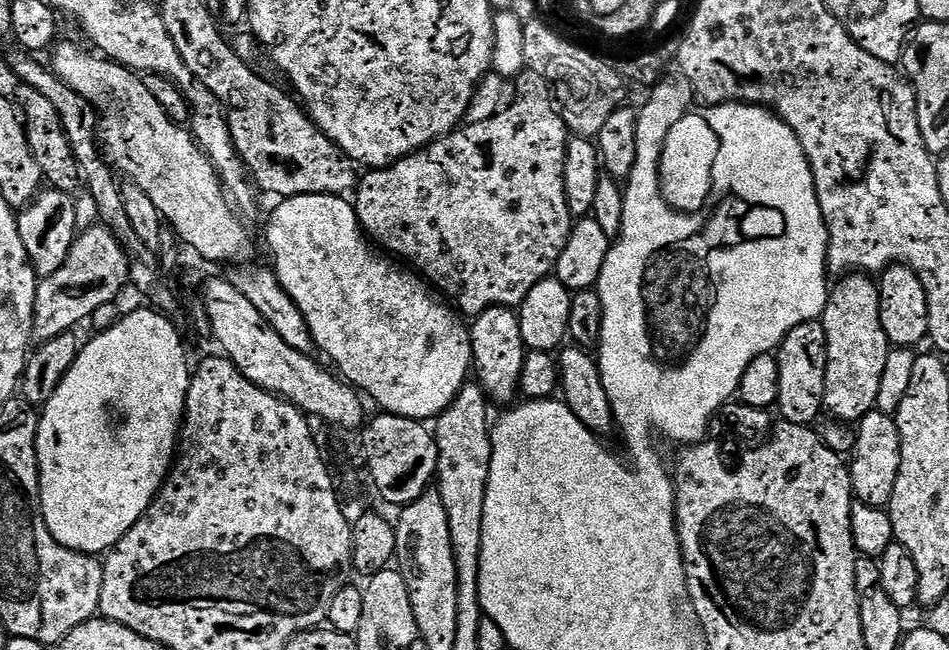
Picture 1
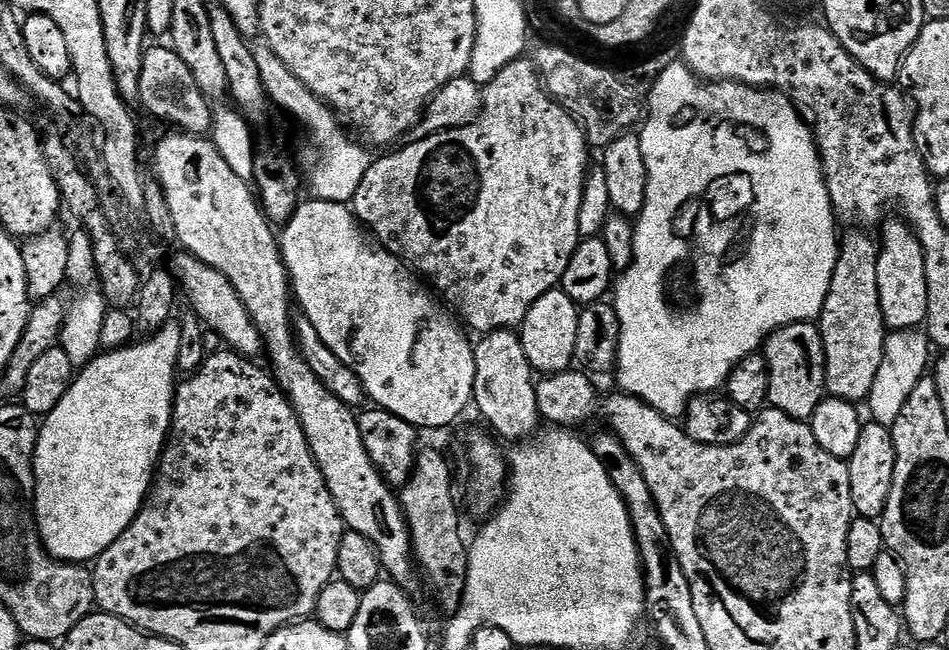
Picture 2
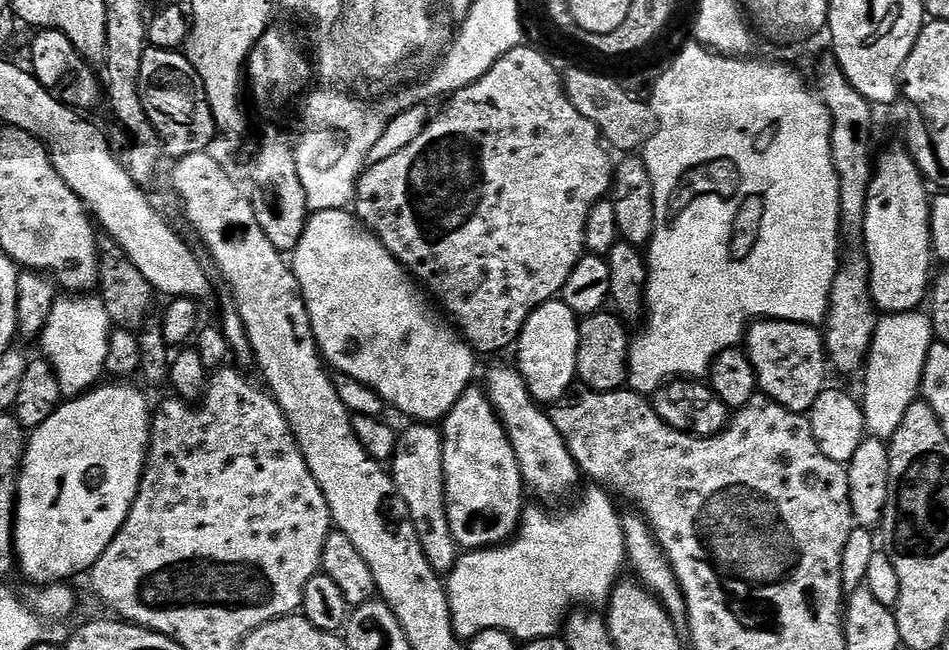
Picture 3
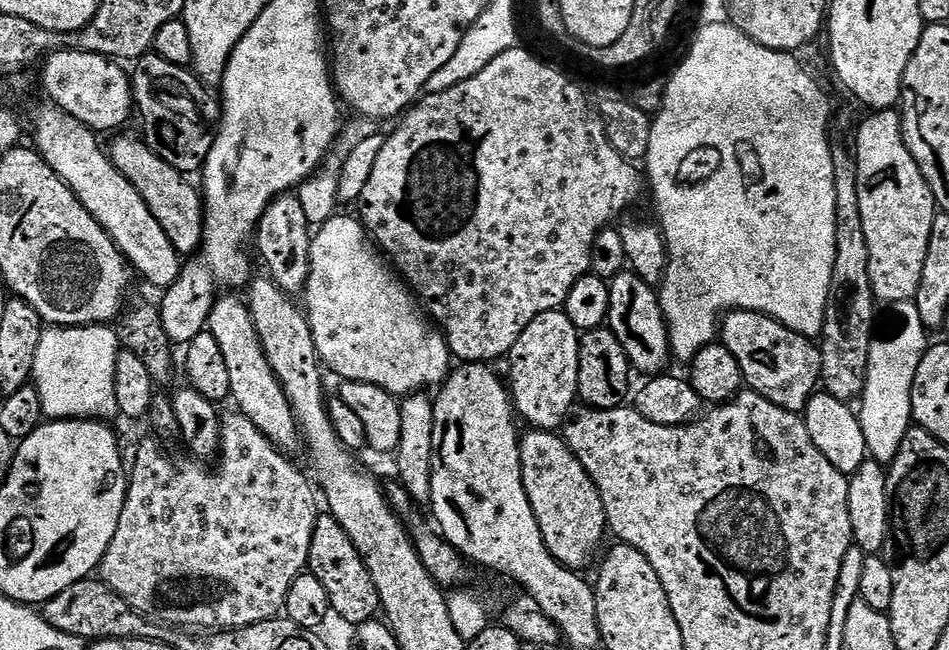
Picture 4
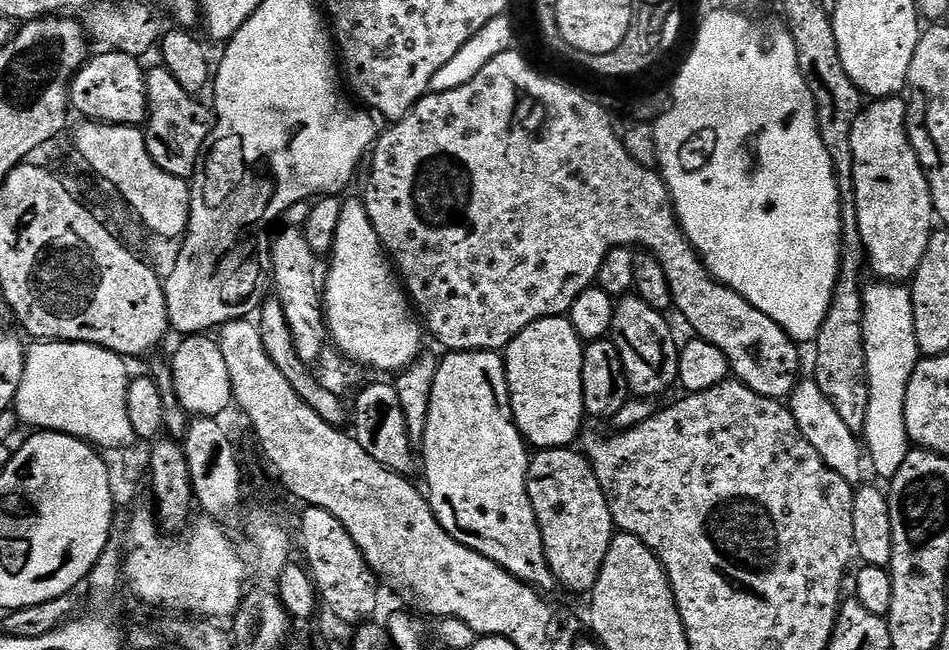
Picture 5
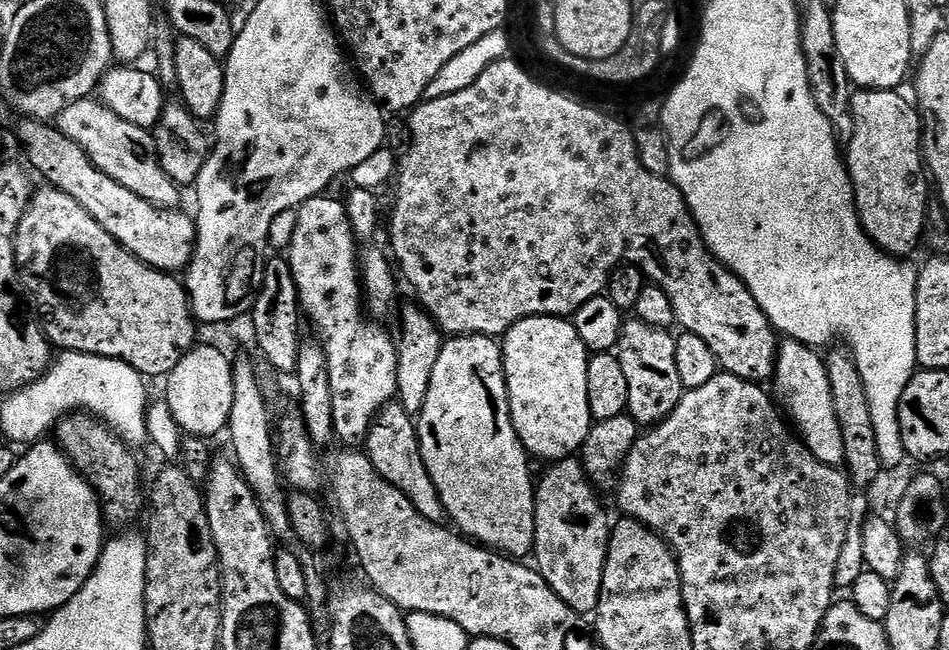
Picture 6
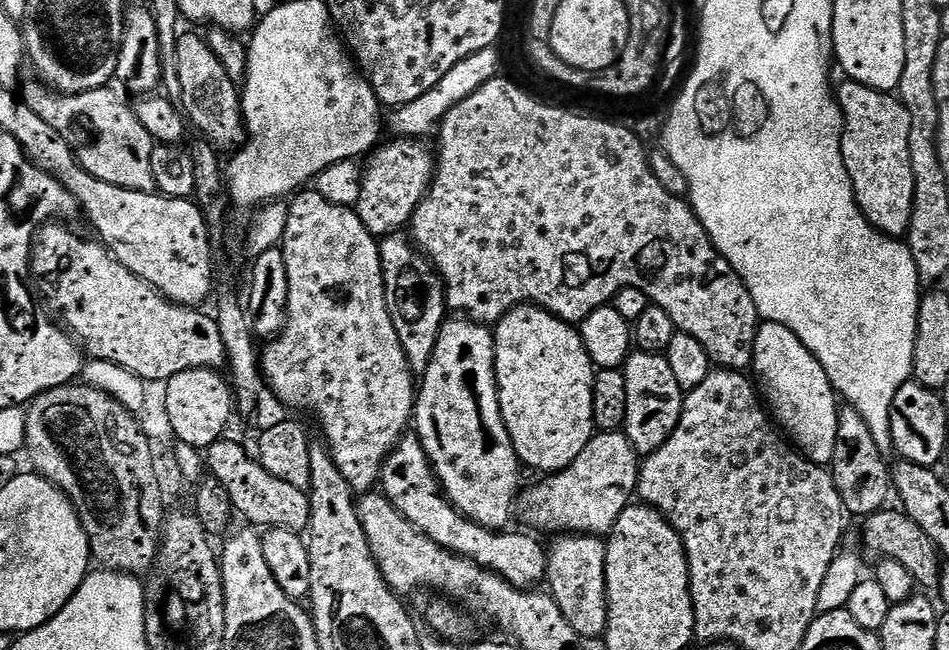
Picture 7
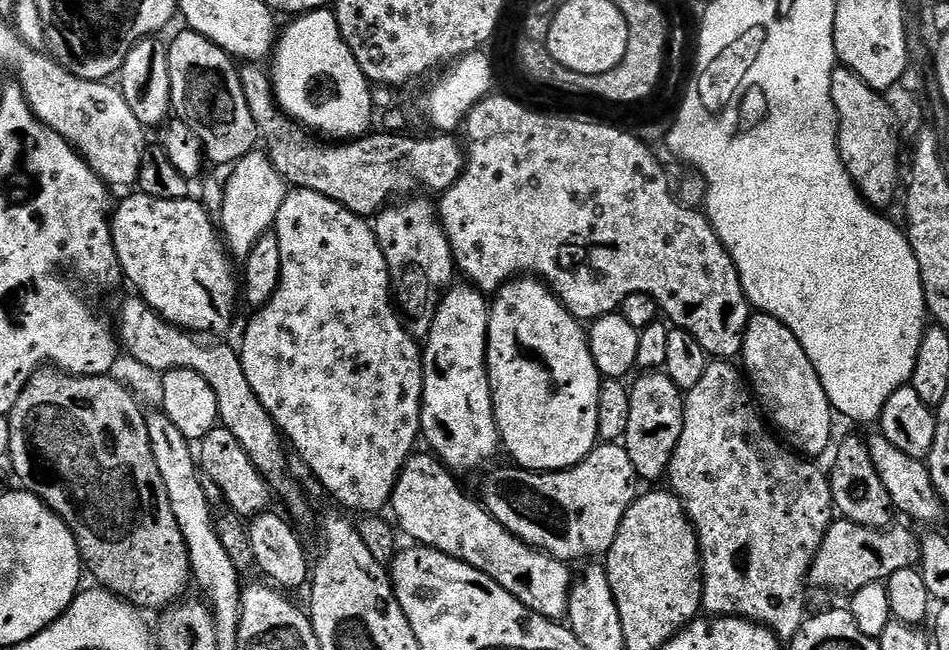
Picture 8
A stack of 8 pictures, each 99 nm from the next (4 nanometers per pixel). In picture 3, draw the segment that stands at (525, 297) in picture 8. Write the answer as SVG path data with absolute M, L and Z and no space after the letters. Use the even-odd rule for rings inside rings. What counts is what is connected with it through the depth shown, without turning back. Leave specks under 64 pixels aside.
M560 298L547 300L526 318L526 326L522 326L520 337L514 345L514 360L537 404L559 405L567 397L564 395L573 391L572 383L575 385L578 380L576 367L579 329L580 320L576 312L570 310L570 306L566 306Z

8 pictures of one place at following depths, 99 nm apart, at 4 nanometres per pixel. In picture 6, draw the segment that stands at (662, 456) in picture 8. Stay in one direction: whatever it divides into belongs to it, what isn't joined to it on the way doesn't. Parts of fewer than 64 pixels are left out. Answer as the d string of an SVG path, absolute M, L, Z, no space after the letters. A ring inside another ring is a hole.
M628 319L623 321L620 342L614 349L615 356L622 362L630 389L627 415L637 425L655 426L672 413L686 391L682 386L682 377L678 375L678 361L674 358L676 336L667 328L646 326L646 322L641 320Z

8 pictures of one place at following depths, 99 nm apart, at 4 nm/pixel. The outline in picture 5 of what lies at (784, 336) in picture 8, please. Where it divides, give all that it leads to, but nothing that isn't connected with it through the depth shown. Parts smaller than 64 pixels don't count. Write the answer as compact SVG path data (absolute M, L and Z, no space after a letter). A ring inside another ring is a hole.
M804 378L797 383L790 397L790 407L798 422L798 430L802 430L806 442L810 442L814 450L818 450L822 462L826 462L826 466L837 472L847 484L859 485L865 479L864 468L866 472L866 452L862 447L861 437L852 432L846 422L842 422L838 410L834 410L815 379Z

